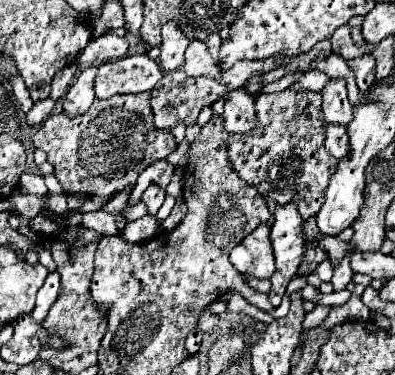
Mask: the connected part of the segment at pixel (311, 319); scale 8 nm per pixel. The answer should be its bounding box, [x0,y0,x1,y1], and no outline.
[302,305,330,329]

